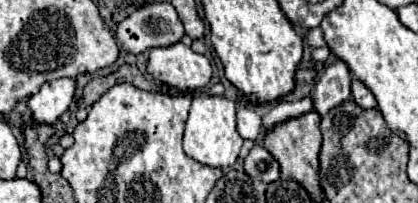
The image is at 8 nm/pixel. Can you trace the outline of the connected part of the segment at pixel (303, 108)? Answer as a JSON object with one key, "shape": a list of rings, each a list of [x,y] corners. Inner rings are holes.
{"shape":[[[303,98],[303,100],[297,100],[297,102],[277,102],[277,104],[263,116],[263,130],[269,132],[269,130],[273,130],[275,126],[279,126],[279,124],[291,120],[291,118],[297,118],[297,116],[307,114],[311,108],[313,108],[311,98]]]}

